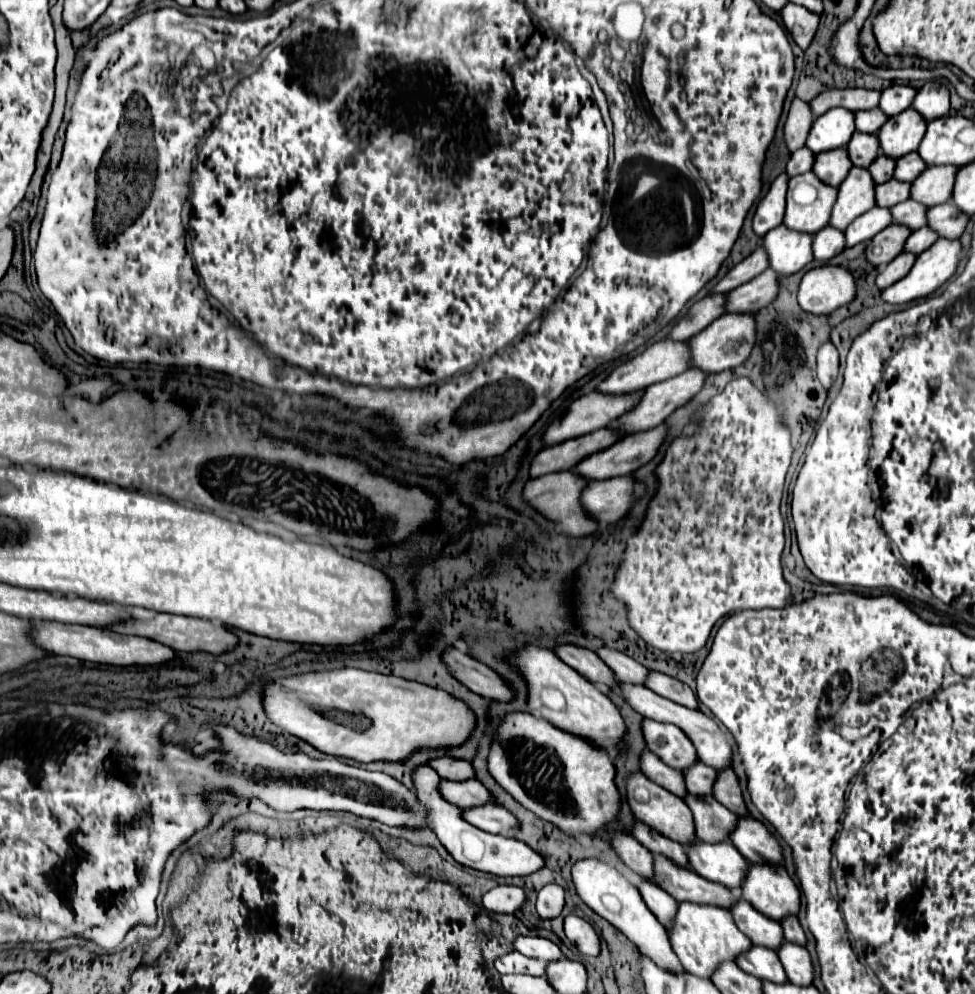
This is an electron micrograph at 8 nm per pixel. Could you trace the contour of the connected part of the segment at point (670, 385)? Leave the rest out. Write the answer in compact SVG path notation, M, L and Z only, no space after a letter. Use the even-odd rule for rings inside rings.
M689 367L687 371L679 373L677 377L671 377L671 379L667 379L667 381L663 381L663 383L651 385L651 389L645 391L641 403L639 403L633 411L629 411L629 413L623 415L621 419L617 419L617 423L611 423L611 427L617 425L617 427L625 429L625 433L631 435L631 433L645 431L645 429L651 429L651 427L655 427L655 425L663 423L675 409L687 405L687 403L701 391L701 387L703 387L707 375L709 375L709 373L703 371L703 369L699 369L699 367Z

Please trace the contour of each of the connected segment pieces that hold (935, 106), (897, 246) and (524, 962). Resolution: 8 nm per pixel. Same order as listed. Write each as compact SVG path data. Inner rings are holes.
M929 81L919 89L919 93L913 101L913 107L927 121L945 117L949 113L949 89L945 85L941 85L939 81Z
M891 223L887 229L877 233L871 243L867 245L865 257L873 265L887 265L895 255L899 255L905 247L907 237L911 235L911 229L899 223Z
M513 951L513 953L505 955L505 957L499 957L495 961L495 967L497 967L497 971L501 975L507 975L507 973L523 973L523 975L533 975L533 977L545 977L547 963L545 961L539 961L539 959L525 957L519 951Z

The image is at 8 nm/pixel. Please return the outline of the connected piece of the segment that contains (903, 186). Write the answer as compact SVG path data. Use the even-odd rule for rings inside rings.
M891 179L887 183L877 185L875 193L877 193L877 205L879 207L893 207L893 205L909 199L909 195L911 195L911 183Z

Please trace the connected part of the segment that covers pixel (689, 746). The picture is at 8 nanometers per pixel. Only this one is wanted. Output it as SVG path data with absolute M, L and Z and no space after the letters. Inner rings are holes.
M645 719L643 733L651 753L655 753L665 765L671 765L671 769L685 771L699 761L691 739L675 725Z

